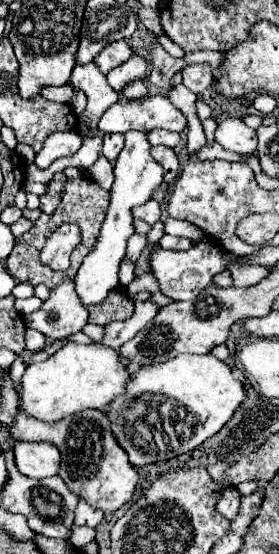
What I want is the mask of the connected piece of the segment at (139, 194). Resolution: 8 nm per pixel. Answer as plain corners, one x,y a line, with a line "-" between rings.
148,131
126,133
126,145
124,145
122,153
118,155
118,159
114,163
116,179
114,179
114,185
110,189
112,199
110,199
110,207
108,207
106,219
104,219
102,229
100,229
98,243
96,243
94,251
82,261
78,275
74,279
76,293
82,301
82,305
86,305
86,307
104,301
110,291
118,289
118,285
120,285
118,271
120,271
120,263
126,255
126,241
134,233
132,207
150,201
154,191
164,183
164,179
162,179
164,171
160,169
160,165
150,155
150,149
152,149
152,145
148,143

